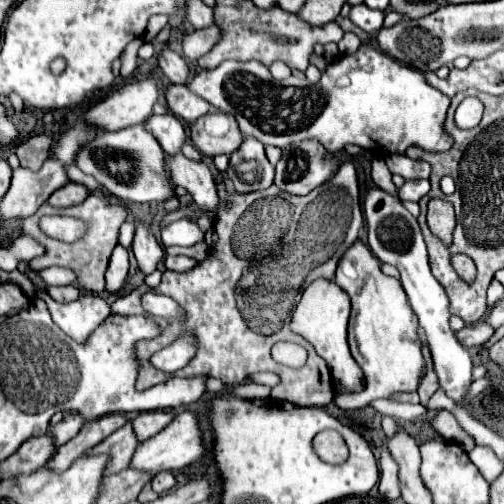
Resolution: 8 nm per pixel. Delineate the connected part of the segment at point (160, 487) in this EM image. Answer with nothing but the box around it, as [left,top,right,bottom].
[151,470,177,494]

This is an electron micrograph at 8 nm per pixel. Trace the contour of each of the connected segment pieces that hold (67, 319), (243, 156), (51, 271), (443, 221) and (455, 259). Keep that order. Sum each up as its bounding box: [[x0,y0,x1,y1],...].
[[33,288,111,342],[227,138,275,192],[39,266,77,286],[427,200,456,245],[451,254,475,282]]

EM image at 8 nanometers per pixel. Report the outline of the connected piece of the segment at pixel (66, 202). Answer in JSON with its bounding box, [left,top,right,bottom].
[47,182,89,208]

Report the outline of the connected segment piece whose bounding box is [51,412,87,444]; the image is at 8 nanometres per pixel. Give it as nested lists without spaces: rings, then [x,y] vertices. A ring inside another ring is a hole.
[[[71,412],[71,414],[67,414],[59,424],[51,426],[51,432],[55,432],[55,440],[59,440],[59,444],[65,444],[65,442],[69,442],[73,436],[77,436],[77,432],[83,428],[85,422],[87,422],[87,420],[85,420],[81,414]]]

